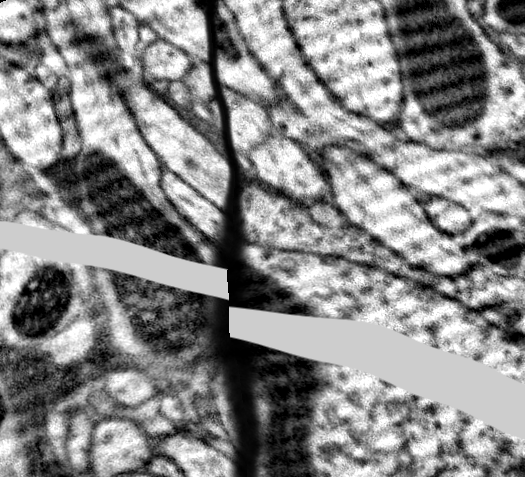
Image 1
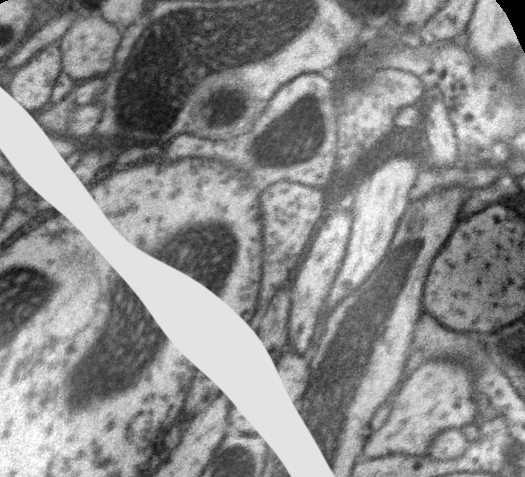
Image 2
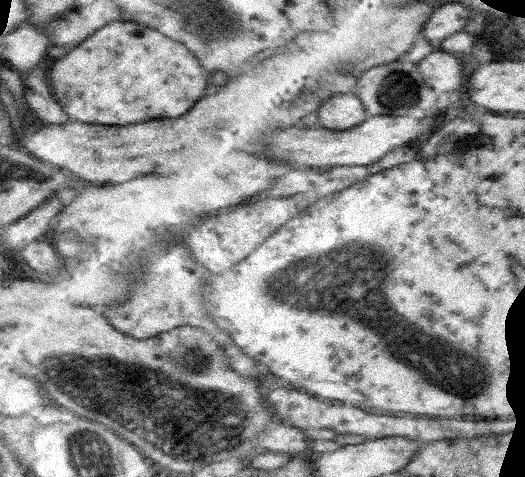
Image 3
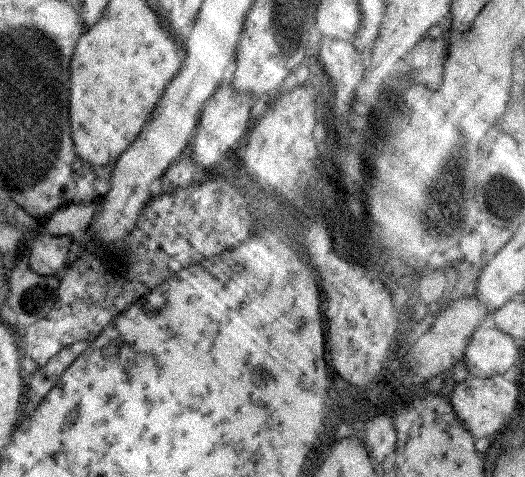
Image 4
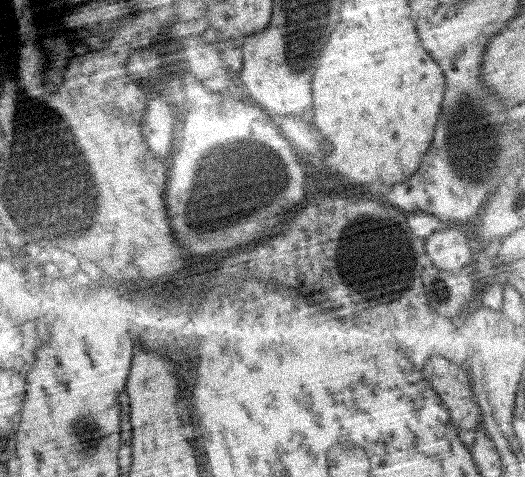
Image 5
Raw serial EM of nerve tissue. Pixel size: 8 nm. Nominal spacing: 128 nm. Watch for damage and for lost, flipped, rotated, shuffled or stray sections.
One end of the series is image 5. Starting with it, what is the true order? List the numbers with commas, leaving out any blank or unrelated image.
5, 4, 1, 3, 2

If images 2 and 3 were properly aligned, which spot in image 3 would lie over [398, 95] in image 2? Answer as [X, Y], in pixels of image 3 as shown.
[53, 258]

